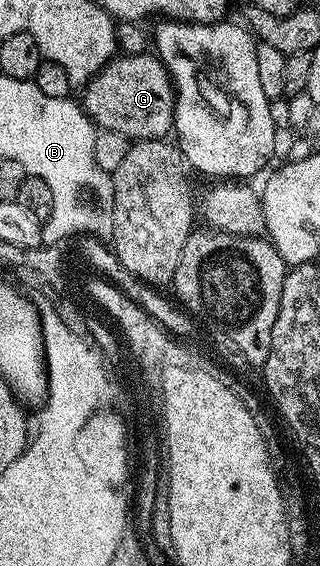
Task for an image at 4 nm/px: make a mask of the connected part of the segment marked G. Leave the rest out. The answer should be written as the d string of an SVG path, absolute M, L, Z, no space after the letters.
M147 52L145 54L130 55L122 54L121 56L115 56L110 59L110 62L101 70L99 74L95 74L84 87L84 93L86 95L80 98L81 105L84 107L87 114L90 116L90 121L94 123L95 127L102 130L111 130L112 132L118 132L120 135L128 138L129 140L137 140L140 142L146 142L150 138L165 139L167 135L173 131L174 128L174 81L170 79L170 73L166 71L166 65L164 65L159 58L153 53Z

